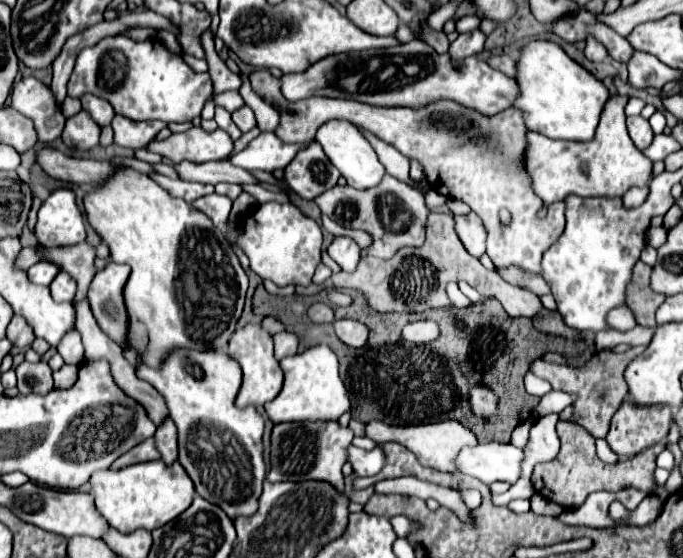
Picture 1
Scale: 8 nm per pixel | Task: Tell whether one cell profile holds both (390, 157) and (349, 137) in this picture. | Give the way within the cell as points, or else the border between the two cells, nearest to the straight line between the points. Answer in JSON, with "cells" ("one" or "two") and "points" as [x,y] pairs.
{"cells":"two","points":[[358,126],[358,130],[364,134],[365,139],[369,141],[375,153],[379,156],[381,163],[385,165],[387,174]]}

